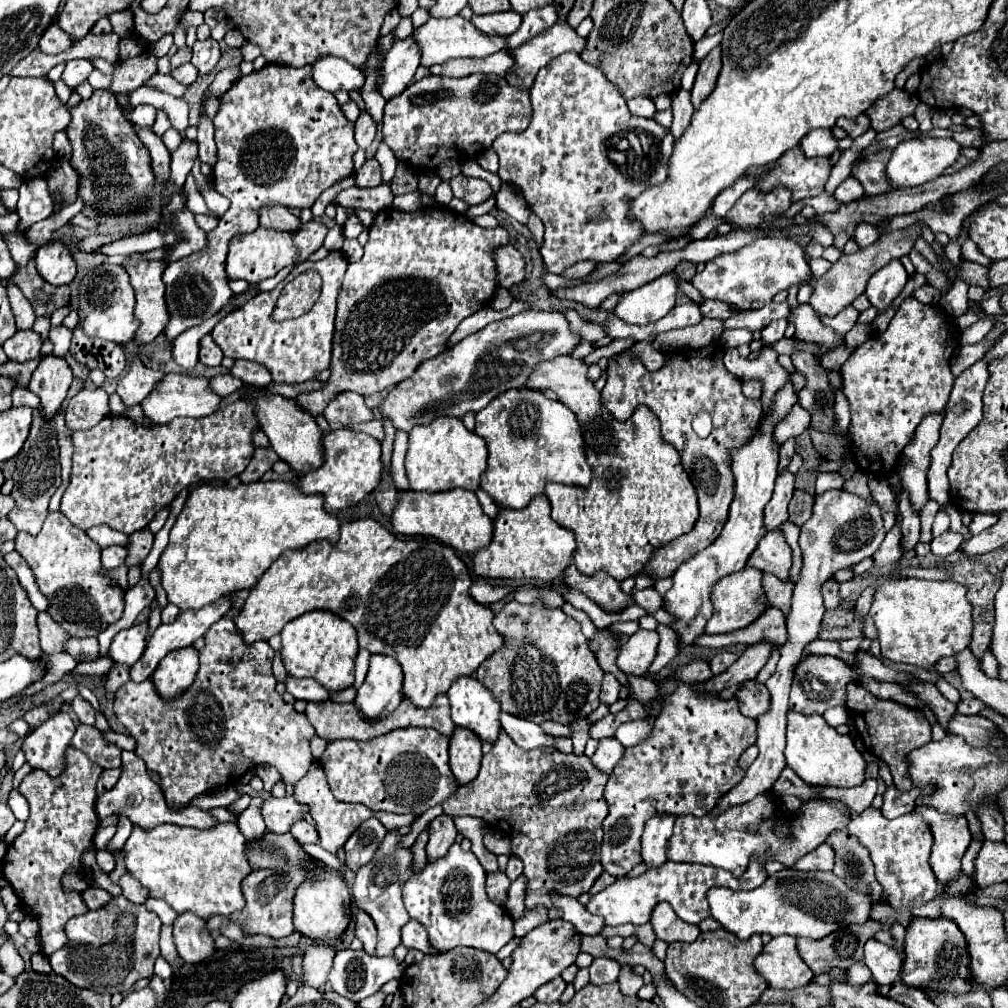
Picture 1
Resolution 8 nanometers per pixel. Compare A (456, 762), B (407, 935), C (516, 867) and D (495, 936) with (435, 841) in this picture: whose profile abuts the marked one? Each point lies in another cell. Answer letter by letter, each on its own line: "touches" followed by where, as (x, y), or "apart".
A: apart
B: apart
C: apart
D: touches (445, 852)

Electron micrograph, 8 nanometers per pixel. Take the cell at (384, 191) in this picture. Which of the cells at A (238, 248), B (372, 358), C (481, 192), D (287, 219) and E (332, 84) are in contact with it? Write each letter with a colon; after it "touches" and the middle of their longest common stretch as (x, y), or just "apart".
A: apart
B: touches (383, 210)
C: apart
D: apart
E: apart

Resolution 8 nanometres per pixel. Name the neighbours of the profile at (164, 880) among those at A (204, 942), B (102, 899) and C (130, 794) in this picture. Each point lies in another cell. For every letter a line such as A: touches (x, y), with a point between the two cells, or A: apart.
A: touches (193, 913)
B: apart
C: touches (174, 824)

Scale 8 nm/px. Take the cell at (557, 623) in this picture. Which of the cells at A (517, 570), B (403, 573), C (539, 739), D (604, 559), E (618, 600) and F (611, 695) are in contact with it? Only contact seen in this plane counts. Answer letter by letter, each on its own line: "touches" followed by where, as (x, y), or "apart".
A: apart
B: touches (497, 648)
C: touches (520, 717)
D: apart
E: apart
F: touches (601, 688)

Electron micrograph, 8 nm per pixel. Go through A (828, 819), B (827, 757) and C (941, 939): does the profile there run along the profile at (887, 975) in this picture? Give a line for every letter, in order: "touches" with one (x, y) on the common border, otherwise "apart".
A: apart
B: apart
C: touches (901, 966)

